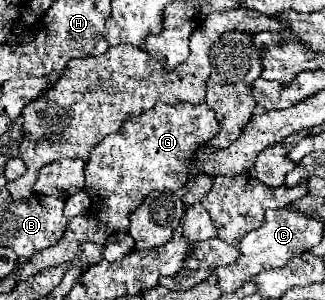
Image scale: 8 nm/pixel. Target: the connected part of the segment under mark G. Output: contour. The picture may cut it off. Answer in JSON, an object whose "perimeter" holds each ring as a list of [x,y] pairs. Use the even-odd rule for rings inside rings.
{"perimeter":[[[158,103],[140,117],[126,119],[122,129],[106,137],[90,151],[86,161],[86,187],[92,205],[88,215],[114,227],[128,231],[130,213],[146,199],[150,191],[178,191],[190,177],[190,163],[196,149],[218,133],[214,111],[206,103],[200,105],[166,105]]]}

